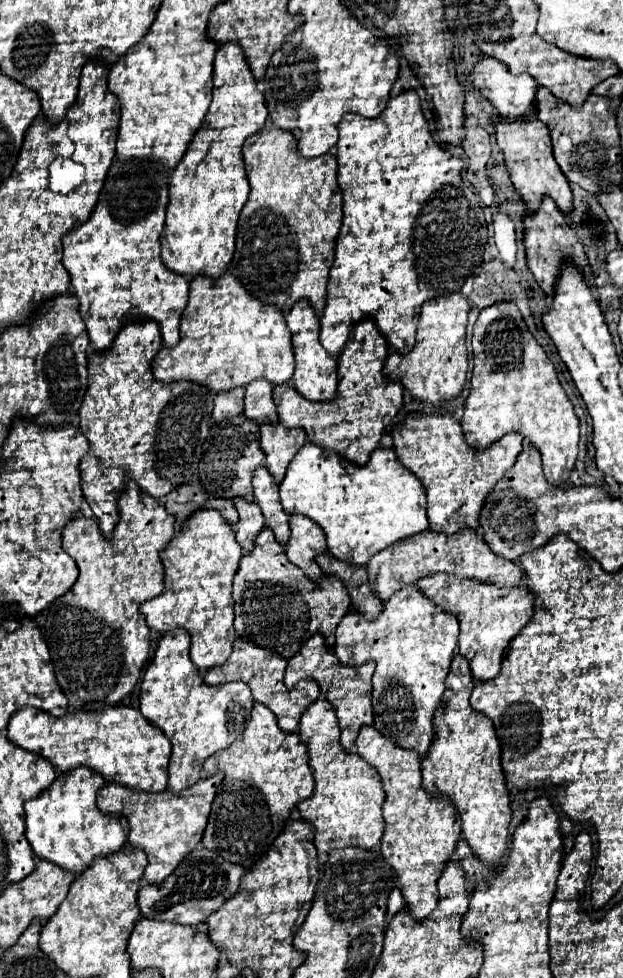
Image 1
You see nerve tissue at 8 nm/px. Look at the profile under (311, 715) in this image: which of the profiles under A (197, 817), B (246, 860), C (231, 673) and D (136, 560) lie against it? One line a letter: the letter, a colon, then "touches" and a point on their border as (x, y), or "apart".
A: apart
B: touches (308, 766)
C: touches (304, 711)
D: apart

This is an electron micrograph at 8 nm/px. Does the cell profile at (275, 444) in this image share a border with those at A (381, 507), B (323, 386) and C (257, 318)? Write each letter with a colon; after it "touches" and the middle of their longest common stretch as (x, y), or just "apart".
A: touches (291, 461)
B: apart
C: apart

